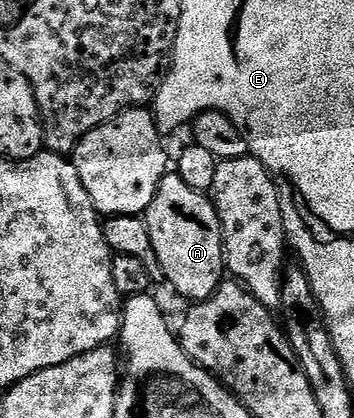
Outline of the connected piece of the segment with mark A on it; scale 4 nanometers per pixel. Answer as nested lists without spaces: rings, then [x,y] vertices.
[[[165,174],[154,194],[154,202],[150,202],[146,219],[160,272],[168,279],[169,286],[178,295],[185,296],[188,302],[213,296],[226,279],[226,269],[222,226],[211,199],[186,186],[180,176]]]

